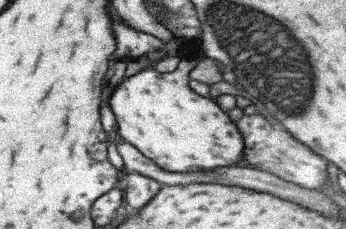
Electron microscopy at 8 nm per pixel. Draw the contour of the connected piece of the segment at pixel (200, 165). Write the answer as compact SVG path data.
M196 52L188 58L181 58L178 69L172 73L143 69L124 79L124 83L116 87L116 93L112 97L112 109L118 122L116 130L119 135L132 145L136 145L144 155L154 159L166 171L178 171L178 173L208 171L214 167L230 167L242 159L245 142L238 127L230 123L226 113L220 111L212 100L194 93L188 85L188 79L191 79L190 72L200 60L200 52Z

